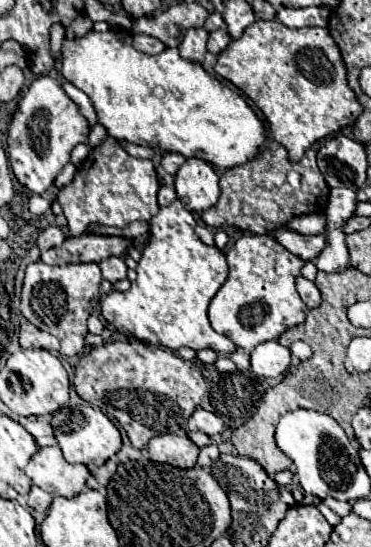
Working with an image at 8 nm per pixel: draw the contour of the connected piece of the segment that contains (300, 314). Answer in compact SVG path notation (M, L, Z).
M248 233L226 251L226 261L230 267L228 279L208 307L208 319L216 333L226 335L250 353L258 343L278 339L286 329L304 323L308 307L294 285L304 265L302 259L288 253L270 235Z

